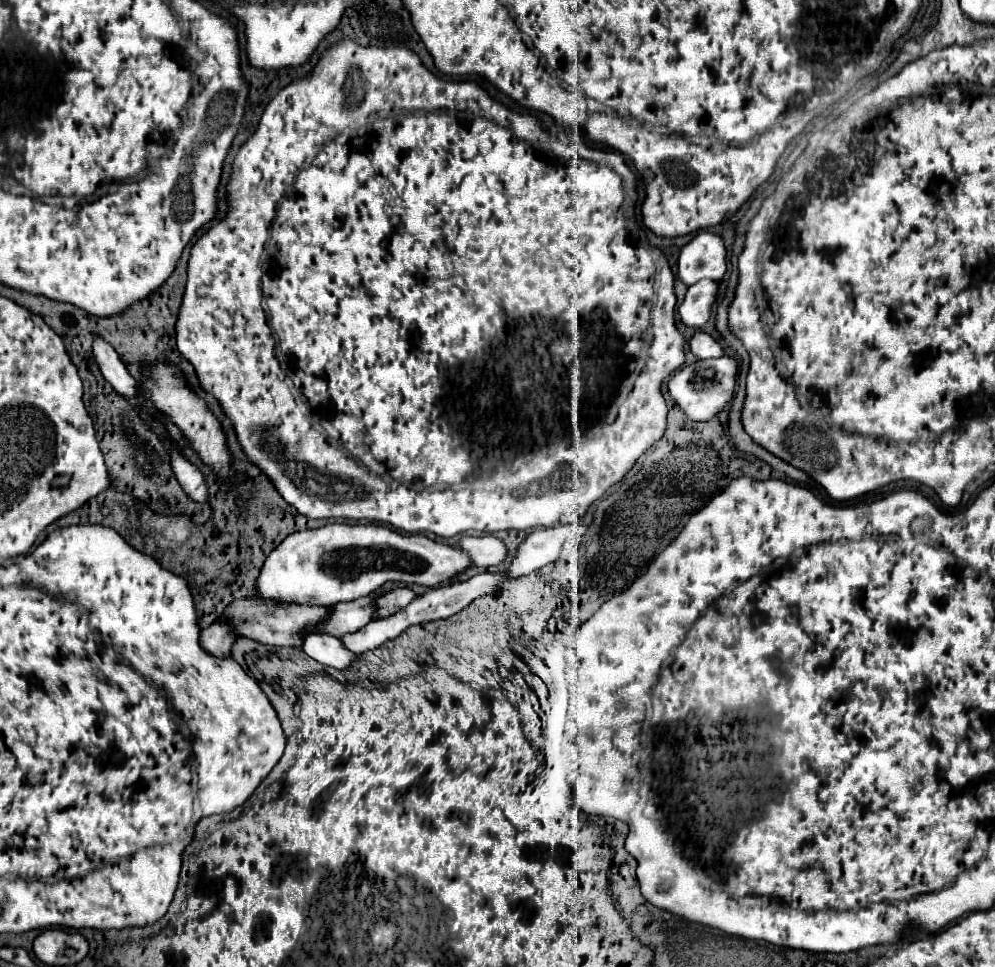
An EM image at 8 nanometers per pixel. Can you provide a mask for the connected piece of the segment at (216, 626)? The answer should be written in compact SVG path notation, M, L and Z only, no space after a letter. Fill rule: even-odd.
M215 621L213 625L209 625L207 629L201 631L201 637L199 637L201 647L205 647L209 655L219 659L227 659L231 655L233 641L235 641L235 635L223 621Z

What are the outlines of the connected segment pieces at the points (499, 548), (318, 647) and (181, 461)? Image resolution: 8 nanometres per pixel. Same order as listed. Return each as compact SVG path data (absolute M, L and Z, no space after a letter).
M465 535L461 537L461 541L457 543L457 547L469 555L471 563L477 565L477 567L491 567L491 565L497 565L505 559L505 545L487 535L487 537L471 537L471 535Z
M311 633L305 637L305 645L303 645L303 651L327 665L327 667L335 667L335 669L349 669L353 665L355 659L359 659L357 653L349 651L339 637L333 637L333 635L325 635L325 633Z
M171 449L171 465L173 465L173 471L175 471L177 479L181 481L183 489L189 493L189 497L195 501L205 501L207 485L203 481L201 471L195 465L191 465L183 455L179 455L175 449Z

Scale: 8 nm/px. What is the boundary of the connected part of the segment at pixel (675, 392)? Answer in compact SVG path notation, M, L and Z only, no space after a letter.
M729 357L693 361L679 367L671 375L667 383L667 391L669 391L669 397L675 401L675 405L691 421L709 421L725 407L727 401L731 401L731 395L735 389L735 373L737 373L737 363Z

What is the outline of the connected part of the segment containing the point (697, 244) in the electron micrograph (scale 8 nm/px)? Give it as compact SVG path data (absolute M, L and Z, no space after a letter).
M699 233L689 241L679 255L677 261L677 277L685 285L693 285L699 279L721 281L727 271L725 263L725 245L723 239L715 233Z

